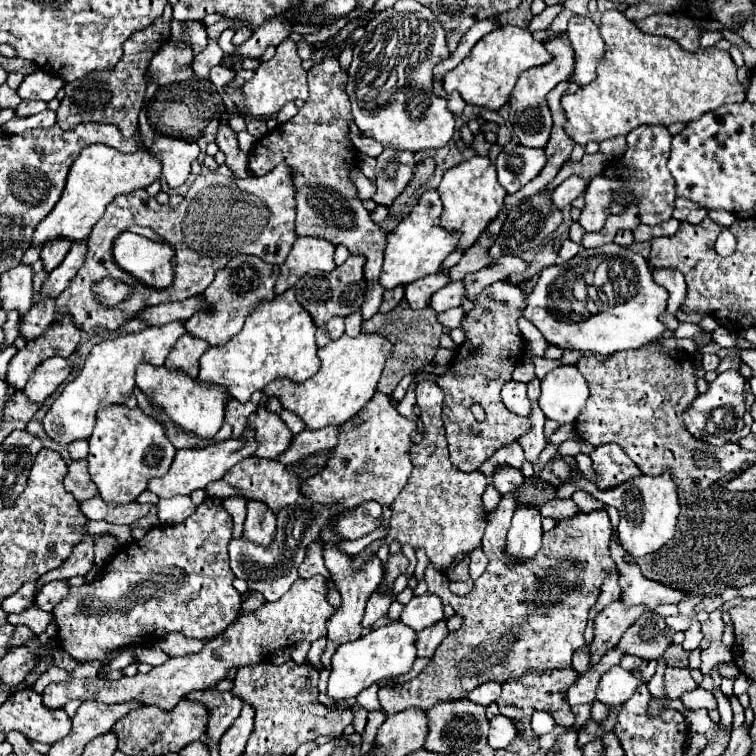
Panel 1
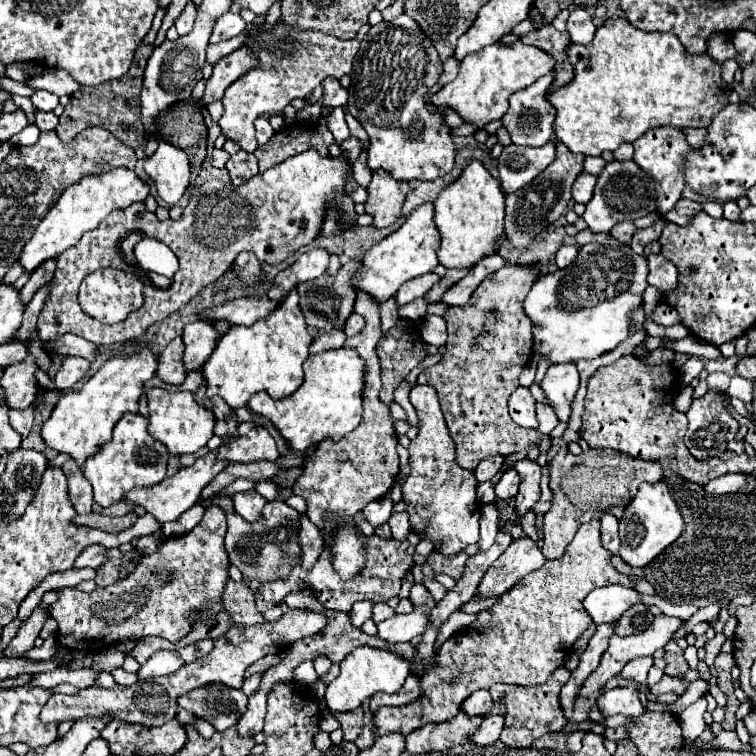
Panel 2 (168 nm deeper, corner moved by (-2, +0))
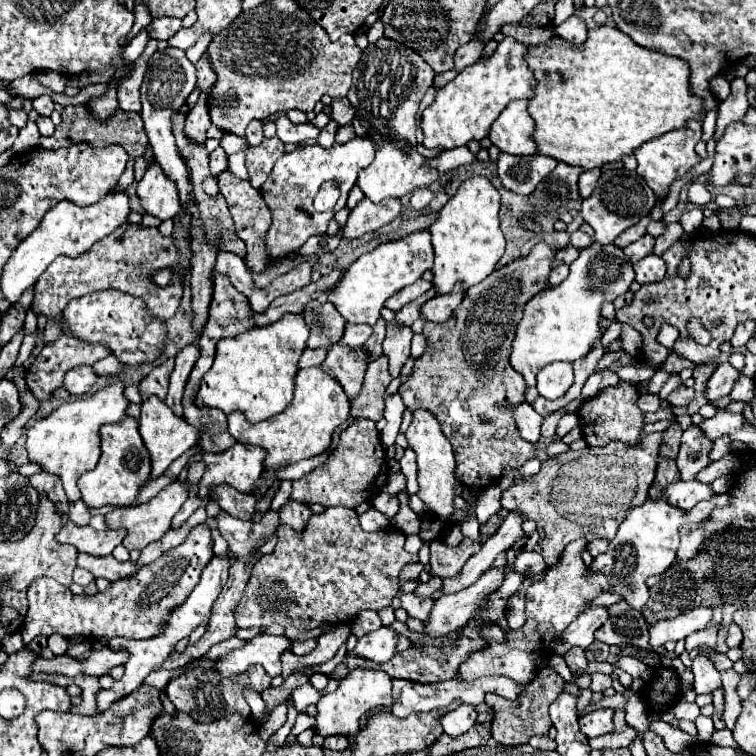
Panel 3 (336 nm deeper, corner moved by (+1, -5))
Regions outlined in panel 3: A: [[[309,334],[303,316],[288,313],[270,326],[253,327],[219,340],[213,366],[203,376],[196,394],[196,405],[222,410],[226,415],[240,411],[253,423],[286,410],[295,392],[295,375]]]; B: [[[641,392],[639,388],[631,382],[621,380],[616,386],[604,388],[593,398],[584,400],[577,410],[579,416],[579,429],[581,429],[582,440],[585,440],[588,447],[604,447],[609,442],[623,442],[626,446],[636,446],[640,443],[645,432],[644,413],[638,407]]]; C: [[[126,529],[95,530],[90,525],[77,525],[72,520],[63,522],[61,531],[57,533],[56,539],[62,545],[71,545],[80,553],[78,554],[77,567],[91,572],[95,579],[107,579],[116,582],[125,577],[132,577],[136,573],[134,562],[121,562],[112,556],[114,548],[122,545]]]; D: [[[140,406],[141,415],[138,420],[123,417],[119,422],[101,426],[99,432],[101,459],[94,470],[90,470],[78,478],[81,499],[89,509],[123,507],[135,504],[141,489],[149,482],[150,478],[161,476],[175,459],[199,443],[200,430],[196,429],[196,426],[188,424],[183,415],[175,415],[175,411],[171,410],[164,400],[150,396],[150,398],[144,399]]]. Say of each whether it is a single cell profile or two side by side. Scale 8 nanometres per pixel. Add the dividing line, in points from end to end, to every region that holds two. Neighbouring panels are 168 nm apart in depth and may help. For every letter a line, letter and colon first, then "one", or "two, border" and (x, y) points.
A: one
B: one
C: two, border (80, 553), (86, 552), (95, 556), (111, 554)
D: two, border (138, 420), (137, 428), (140, 438), (150, 454), (151, 477)

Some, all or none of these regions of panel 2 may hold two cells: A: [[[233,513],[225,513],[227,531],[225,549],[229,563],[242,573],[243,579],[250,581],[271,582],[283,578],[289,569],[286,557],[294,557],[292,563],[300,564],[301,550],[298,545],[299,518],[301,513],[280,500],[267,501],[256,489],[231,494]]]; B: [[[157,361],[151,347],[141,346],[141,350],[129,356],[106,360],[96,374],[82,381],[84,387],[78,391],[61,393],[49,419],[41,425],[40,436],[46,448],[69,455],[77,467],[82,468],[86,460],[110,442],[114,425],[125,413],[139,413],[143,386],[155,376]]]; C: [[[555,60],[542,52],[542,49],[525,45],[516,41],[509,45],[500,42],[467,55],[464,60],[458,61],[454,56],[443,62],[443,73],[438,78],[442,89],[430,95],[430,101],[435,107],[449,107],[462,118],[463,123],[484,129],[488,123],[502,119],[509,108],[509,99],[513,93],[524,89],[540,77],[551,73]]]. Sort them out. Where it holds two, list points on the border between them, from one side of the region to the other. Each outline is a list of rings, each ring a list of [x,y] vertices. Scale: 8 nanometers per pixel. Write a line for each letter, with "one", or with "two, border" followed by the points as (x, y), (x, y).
A: two, border (267, 501), (258, 517), (253, 521), (247, 520), (237, 512), (234, 512)
B: one
C: two, border (461, 62), (455, 77), (443, 85)

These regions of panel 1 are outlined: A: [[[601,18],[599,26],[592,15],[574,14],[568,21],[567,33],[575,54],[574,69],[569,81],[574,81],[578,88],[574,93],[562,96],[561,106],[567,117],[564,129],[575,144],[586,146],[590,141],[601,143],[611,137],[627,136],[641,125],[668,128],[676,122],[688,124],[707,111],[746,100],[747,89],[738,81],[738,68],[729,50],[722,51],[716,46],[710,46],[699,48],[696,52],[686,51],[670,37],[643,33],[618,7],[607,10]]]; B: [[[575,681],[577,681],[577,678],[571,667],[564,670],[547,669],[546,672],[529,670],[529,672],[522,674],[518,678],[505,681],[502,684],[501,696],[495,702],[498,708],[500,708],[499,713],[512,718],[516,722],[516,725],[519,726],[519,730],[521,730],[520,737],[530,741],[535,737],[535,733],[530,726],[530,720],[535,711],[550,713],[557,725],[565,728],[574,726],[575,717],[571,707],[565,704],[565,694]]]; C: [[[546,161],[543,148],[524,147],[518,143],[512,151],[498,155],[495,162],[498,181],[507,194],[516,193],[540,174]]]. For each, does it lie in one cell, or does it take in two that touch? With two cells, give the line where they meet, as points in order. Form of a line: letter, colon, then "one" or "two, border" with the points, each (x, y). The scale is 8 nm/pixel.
A: two, border (599, 26), (599, 34), (604, 43), (603, 57), (596, 67), (595, 79), (578, 88)
B: one
C: one

